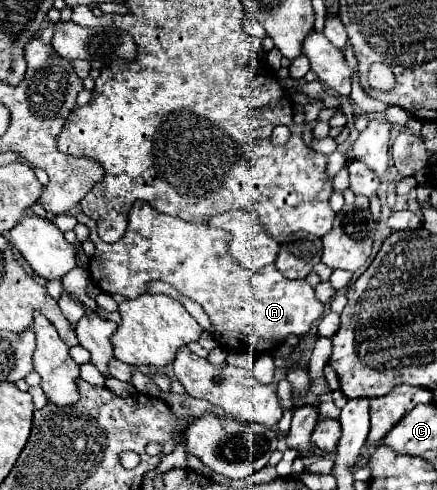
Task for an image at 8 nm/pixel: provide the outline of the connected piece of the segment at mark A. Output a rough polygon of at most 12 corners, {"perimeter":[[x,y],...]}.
{"perimeter":[[133,203],[89,275],[135,299],[167,281],[227,351],[273,351],[323,317],[305,279],[239,267],[227,231]]}

